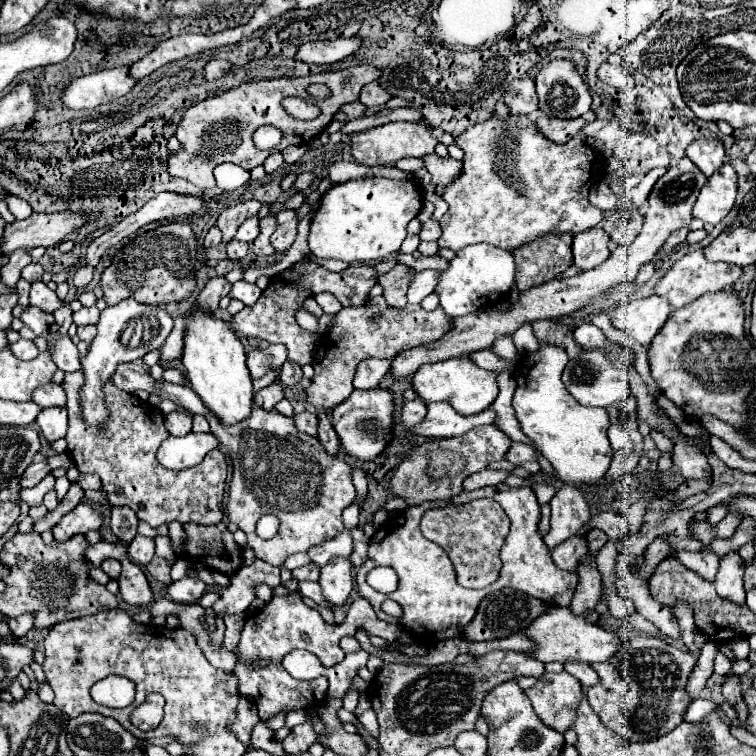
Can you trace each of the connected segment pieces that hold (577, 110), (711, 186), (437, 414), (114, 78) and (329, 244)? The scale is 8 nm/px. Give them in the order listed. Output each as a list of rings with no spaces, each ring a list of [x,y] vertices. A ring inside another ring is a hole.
[[[556,58],[550,60],[548,64],[542,66],[542,70],[534,78],[536,82],[536,92],[538,92],[538,108],[552,118],[580,118],[590,110],[592,104],[592,94],[588,86],[584,84],[582,76],[576,70],[576,64],[568,58]]]
[[[726,162],[708,178],[706,186],[702,188],[694,204],[694,218],[700,218],[706,224],[718,224],[732,210],[736,190],[736,172]]]
[[[436,402],[428,404],[428,414],[422,424],[414,426],[412,432],[422,436],[434,436],[434,438],[446,438],[446,436],[464,436],[468,430],[494,424],[496,412],[492,408],[476,414],[476,416],[460,416],[454,412],[454,408],[448,402]]]
[[[130,66],[122,68],[106,68],[100,72],[92,72],[88,76],[72,80],[72,84],[66,88],[62,102],[72,108],[94,108],[100,104],[108,104],[124,94],[128,94],[136,80],[128,76]]]
[[[356,178],[332,184],[332,188],[322,194],[320,206],[310,222],[310,252],[318,258],[336,258],[348,264],[384,260],[400,250],[408,234],[406,226],[418,216],[422,202],[422,186],[416,178]]]

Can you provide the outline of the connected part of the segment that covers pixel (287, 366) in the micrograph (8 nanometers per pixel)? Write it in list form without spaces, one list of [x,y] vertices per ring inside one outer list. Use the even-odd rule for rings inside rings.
[[[286,360],[280,370],[280,382],[286,386],[296,386],[300,380],[302,380],[302,366]]]

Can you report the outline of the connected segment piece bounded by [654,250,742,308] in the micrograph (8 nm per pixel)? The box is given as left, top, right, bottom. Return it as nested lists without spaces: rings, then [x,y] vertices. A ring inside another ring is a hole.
[[[694,250],[694,252],[688,252],[684,258],[680,258],[666,272],[666,276],[656,284],[654,294],[668,298],[674,308],[682,308],[706,292],[716,292],[716,290],[724,290],[724,288],[732,286],[740,278],[740,274],[742,274],[740,266],[726,264],[726,262],[708,262],[704,258],[702,250]]]

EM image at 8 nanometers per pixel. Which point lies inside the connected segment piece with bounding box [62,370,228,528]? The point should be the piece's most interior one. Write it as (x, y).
(122, 451)

